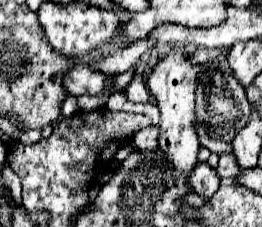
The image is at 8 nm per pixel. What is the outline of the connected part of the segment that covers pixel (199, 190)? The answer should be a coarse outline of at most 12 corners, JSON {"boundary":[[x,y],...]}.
{"boundary":[[198,162],[188,182],[196,194],[210,198],[220,178],[208,162]]}

